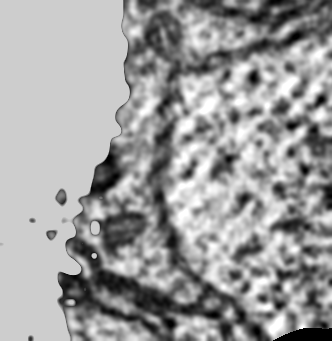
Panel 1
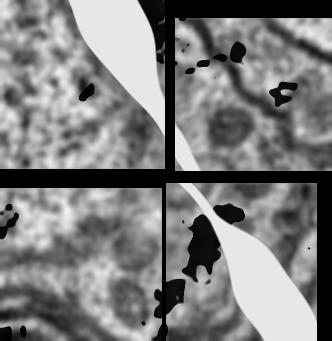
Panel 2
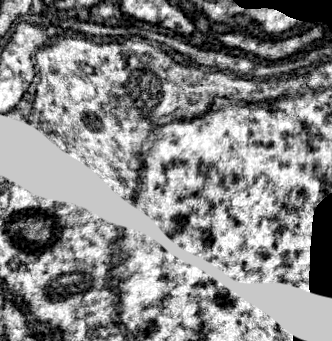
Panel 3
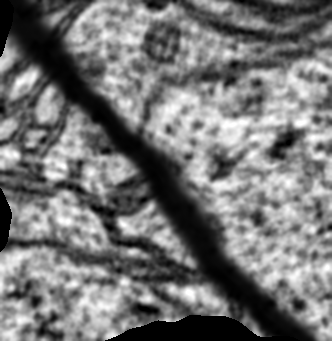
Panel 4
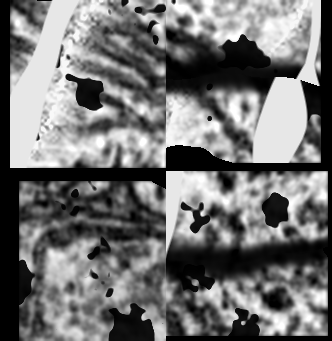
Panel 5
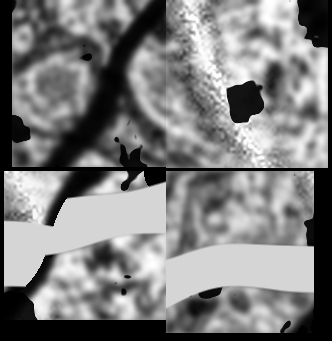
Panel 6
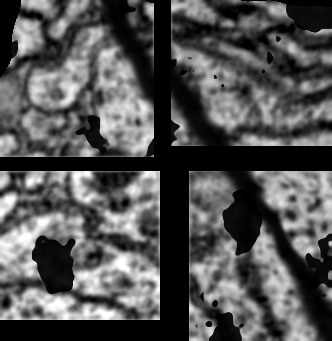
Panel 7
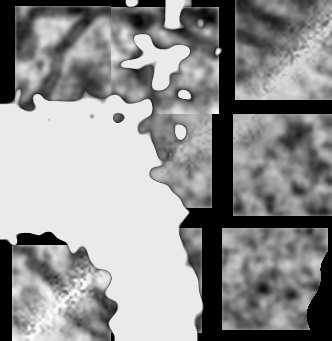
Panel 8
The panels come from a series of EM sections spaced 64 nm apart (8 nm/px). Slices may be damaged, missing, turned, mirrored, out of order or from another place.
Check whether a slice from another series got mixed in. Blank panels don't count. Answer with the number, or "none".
none

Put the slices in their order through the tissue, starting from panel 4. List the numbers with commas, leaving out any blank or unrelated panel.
4, 8, 1, 3, 5, 7, 2, 6

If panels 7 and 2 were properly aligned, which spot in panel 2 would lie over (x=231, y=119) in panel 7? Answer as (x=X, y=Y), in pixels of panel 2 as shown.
(x=85, y=273)

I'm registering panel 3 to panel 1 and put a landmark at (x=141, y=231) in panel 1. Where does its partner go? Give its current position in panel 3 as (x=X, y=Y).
(x=78, y=293)

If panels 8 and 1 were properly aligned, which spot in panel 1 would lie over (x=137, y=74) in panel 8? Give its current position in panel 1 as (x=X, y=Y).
(x=152, y=44)

